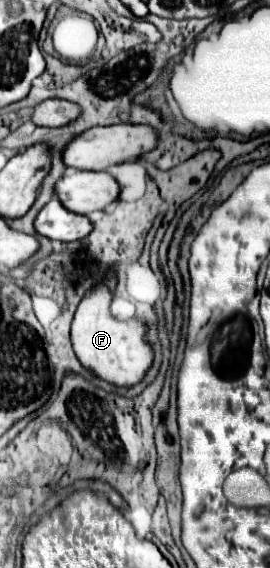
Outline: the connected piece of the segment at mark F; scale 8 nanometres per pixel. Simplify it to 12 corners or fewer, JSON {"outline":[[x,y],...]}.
{"outline":[[114,277],[98,285],[72,323],[84,367],[118,387],[152,365],[146,327],[110,317]]}

